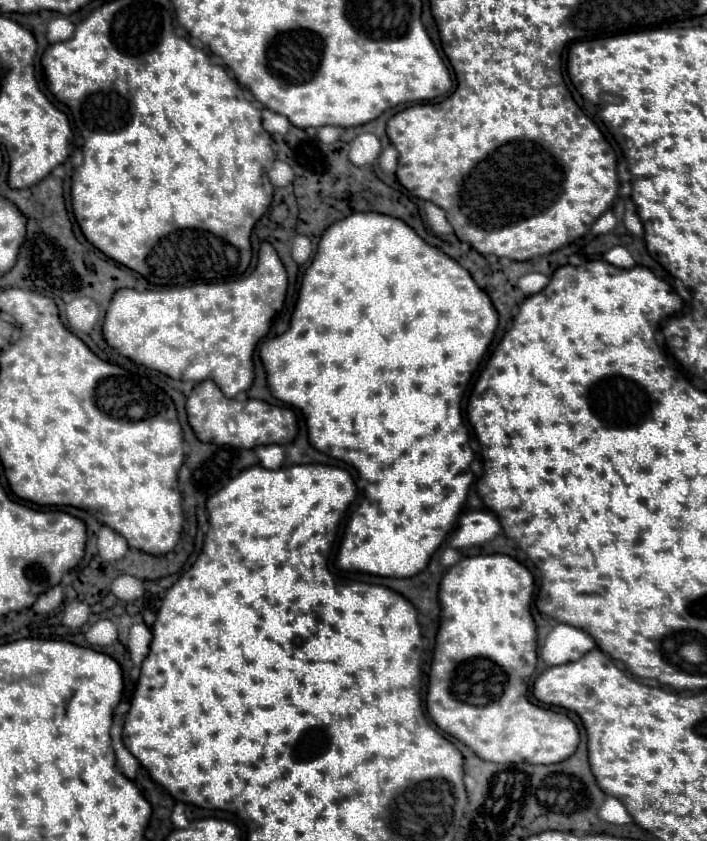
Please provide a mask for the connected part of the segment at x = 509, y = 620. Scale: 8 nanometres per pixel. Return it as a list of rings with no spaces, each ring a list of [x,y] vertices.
[[[505,554],[465,556],[443,574],[439,584],[441,612],[425,698],[427,712],[445,734],[467,744],[485,762],[555,764],[569,758],[579,744],[577,726],[569,716],[539,708],[525,696],[529,678],[537,666],[537,630],[529,610],[531,598],[531,572]]]

